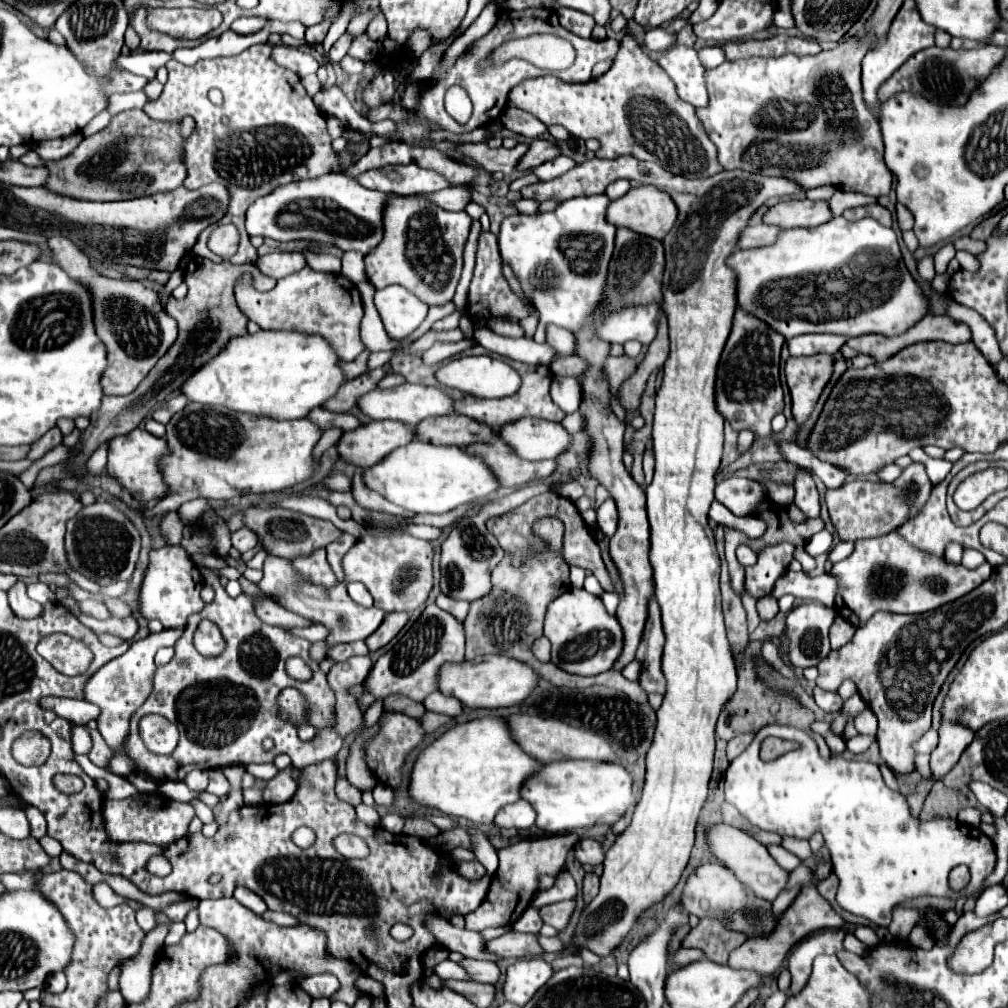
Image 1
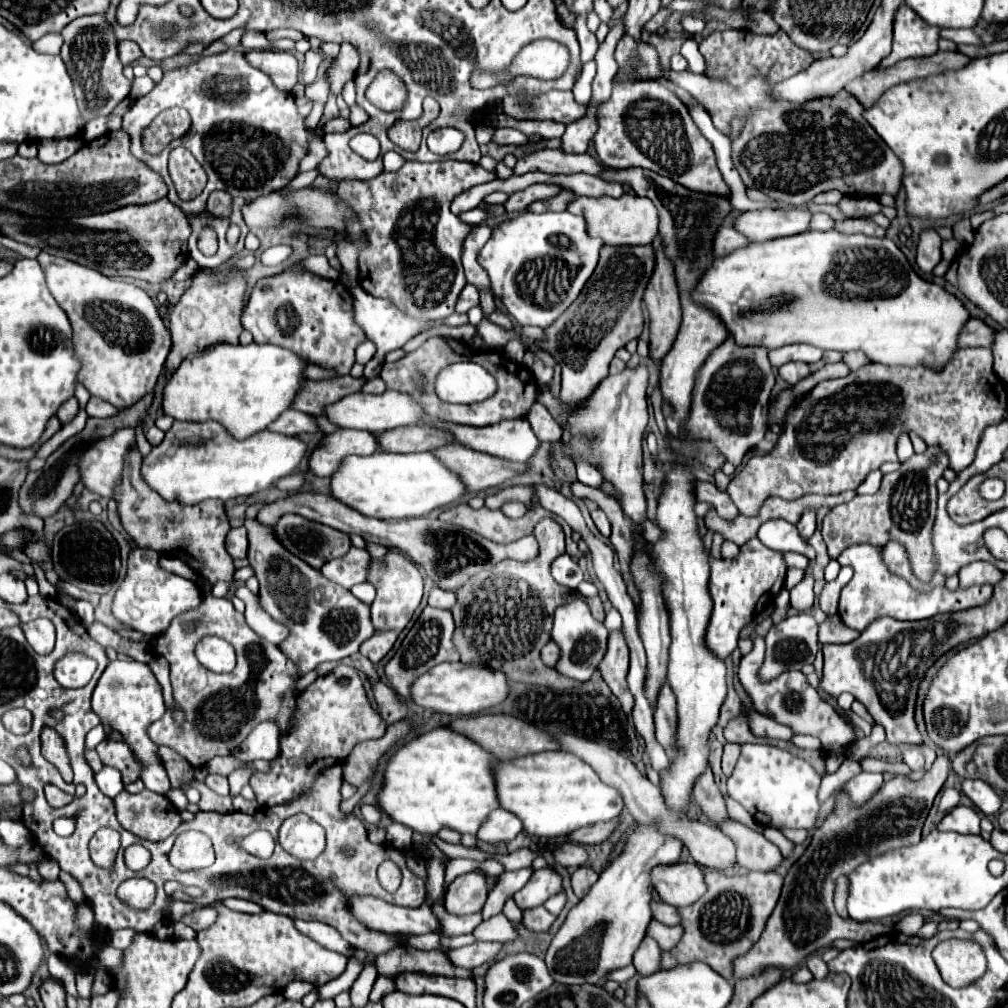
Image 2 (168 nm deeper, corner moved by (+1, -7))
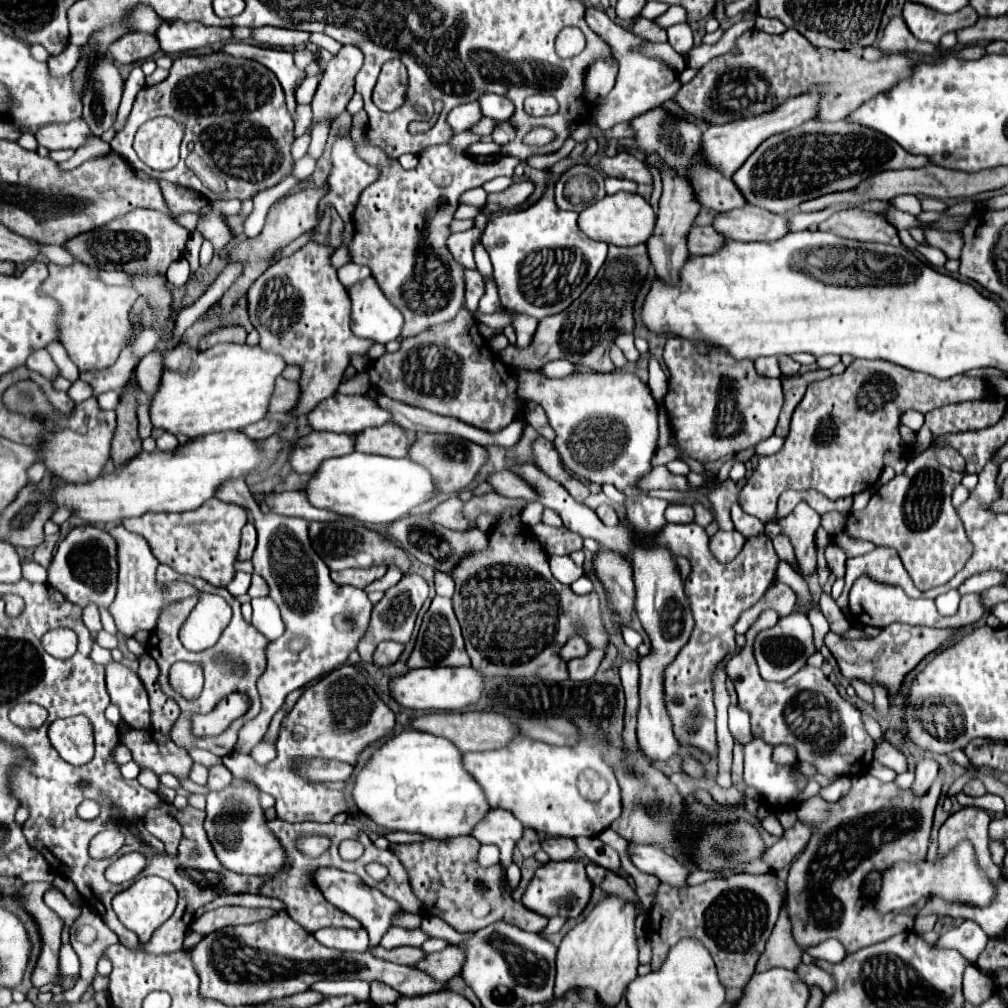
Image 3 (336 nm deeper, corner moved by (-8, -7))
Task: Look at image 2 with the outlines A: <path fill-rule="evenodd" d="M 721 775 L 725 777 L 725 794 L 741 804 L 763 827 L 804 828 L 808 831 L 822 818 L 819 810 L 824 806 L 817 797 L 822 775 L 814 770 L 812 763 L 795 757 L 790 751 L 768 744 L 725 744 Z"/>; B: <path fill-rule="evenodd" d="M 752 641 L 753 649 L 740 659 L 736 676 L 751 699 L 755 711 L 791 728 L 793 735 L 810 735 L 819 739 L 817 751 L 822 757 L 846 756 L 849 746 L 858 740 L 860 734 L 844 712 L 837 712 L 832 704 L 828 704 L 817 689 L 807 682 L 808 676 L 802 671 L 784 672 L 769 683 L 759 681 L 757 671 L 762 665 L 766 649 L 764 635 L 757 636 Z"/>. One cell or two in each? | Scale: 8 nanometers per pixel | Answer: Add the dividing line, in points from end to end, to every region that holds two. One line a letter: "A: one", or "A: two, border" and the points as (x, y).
A: two, border (740, 744), (736, 764), (732, 772), (725, 778)
B: one

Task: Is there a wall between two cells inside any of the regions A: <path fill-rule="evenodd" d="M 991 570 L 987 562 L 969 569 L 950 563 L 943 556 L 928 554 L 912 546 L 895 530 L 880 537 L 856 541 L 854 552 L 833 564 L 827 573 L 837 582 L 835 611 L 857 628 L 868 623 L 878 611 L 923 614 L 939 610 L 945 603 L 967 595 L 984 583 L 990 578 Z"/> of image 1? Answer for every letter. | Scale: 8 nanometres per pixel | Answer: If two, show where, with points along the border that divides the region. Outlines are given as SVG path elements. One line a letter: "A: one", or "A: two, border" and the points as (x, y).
A: one

